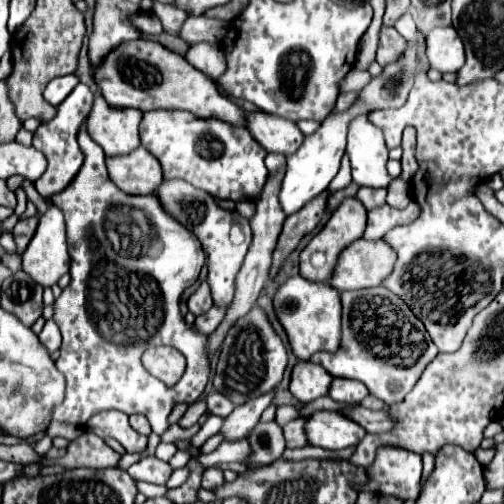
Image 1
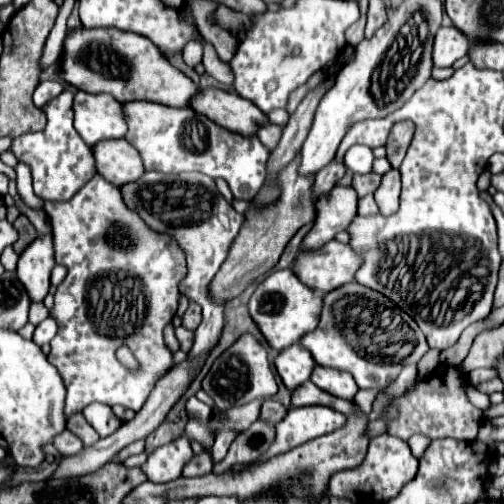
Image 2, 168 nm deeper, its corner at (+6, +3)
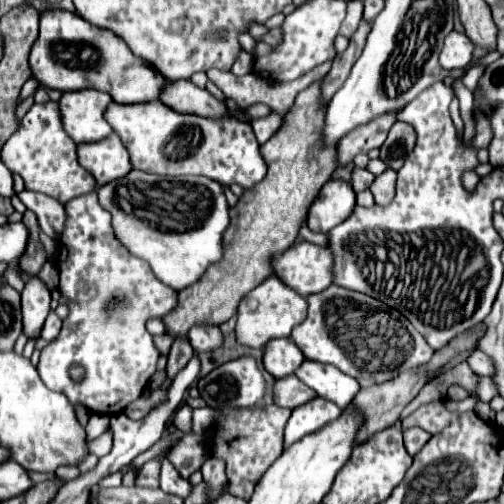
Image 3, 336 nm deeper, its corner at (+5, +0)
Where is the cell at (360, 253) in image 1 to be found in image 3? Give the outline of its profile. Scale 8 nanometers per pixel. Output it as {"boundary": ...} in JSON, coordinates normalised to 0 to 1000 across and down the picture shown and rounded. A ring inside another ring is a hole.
{"boundary":[[[591,480],[571,496],[536,512],[536,528],[548,552],[556,552],[571,571],[615,587],[639,579],[659,563],[659,508],[647,488],[627,488],[615,480]]]}

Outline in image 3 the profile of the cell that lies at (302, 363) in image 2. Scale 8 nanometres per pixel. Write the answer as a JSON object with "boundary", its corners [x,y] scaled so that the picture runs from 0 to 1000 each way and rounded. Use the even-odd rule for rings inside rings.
{"boundary":[[[567,671],[567,675],[528,679],[520,714],[524,714],[528,738],[536,738],[544,750],[560,750],[560,746],[583,742],[591,722],[599,722],[603,706],[591,694],[591,687],[575,671]]]}

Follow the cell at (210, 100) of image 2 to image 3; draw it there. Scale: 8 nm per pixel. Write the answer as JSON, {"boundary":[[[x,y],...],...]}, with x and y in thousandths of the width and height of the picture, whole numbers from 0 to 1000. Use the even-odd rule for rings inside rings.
{"boundary":[[[333,159],[329,175],[321,175],[317,202],[341,218],[393,226],[405,234],[433,234],[452,226],[448,206],[433,202],[413,179],[385,171],[377,159]]]}

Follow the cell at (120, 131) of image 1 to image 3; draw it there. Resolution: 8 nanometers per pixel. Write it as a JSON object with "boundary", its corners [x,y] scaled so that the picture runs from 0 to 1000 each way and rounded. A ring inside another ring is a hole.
{"boundary":[[[187,175],[123,183],[115,198],[127,262],[151,282],[190,282],[222,266],[218,246],[206,238],[206,218],[218,206],[210,183]]]}

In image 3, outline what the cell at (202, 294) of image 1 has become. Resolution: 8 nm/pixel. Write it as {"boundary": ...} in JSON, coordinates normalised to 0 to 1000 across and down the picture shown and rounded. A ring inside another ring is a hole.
{"boundary":[[[385,647],[373,659],[373,675],[385,690],[385,698],[425,698],[440,687],[444,671],[433,647]]]}

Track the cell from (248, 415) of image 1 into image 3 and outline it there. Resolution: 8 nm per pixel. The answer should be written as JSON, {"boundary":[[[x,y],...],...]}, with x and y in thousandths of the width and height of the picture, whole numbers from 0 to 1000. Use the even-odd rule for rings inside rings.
{"boundary":[[[413,909],[401,929],[397,929],[401,944],[405,944],[405,956],[413,964],[413,984],[421,988],[433,988],[444,972],[444,960],[448,960],[448,940],[444,940],[444,921],[440,913],[433,909]]]}

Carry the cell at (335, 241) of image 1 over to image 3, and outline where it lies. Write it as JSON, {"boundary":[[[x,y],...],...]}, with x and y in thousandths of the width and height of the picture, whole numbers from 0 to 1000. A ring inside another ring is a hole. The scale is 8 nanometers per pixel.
{"boundary":[[[651,357],[611,417],[611,452],[623,460],[655,460],[683,440],[706,409],[706,385],[683,357]]]}

